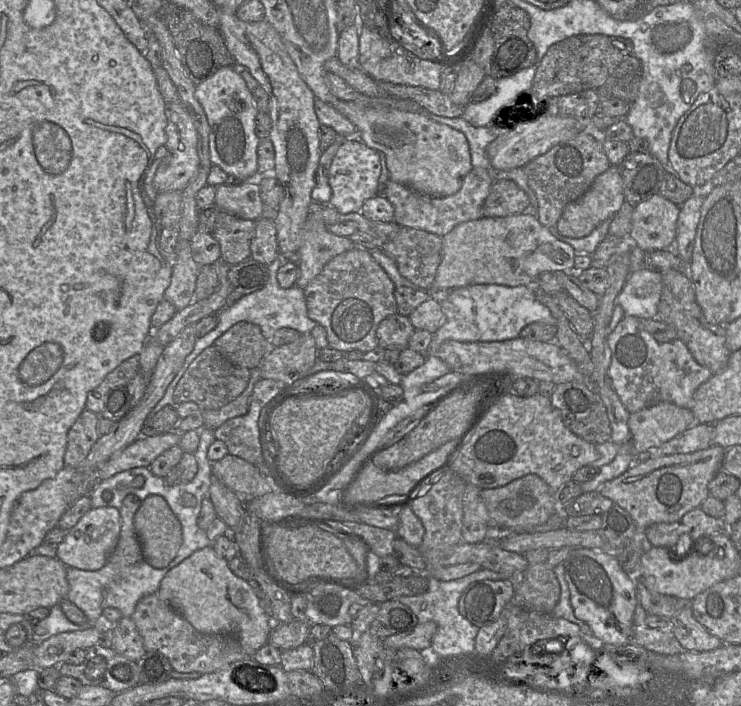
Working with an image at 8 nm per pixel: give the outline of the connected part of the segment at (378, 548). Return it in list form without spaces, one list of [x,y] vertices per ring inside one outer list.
[[[329,520],[329,523],[334,528],[363,536],[371,551],[379,557],[393,555],[393,544],[397,537],[394,530],[351,521]]]

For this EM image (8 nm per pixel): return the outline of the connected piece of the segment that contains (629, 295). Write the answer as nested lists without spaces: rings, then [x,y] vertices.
[[[641,268],[630,273],[617,297],[617,304],[625,315],[640,320],[657,318],[662,288],[660,272]]]

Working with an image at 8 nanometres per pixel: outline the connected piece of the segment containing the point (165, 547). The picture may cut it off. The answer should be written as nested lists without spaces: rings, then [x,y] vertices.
[[[149,495],[141,501],[134,528],[143,559],[153,568],[165,568],[176,557],[182,544],[182,526],[163,497]]]

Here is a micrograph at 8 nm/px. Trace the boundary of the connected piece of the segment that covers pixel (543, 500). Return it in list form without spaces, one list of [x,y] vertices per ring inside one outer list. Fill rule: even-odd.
[[[528,474],[501,487],[481,489],[481,498],[488,511],[490,525],[527,528],[545,523],[555,513],[555,492],[541,477]]]

